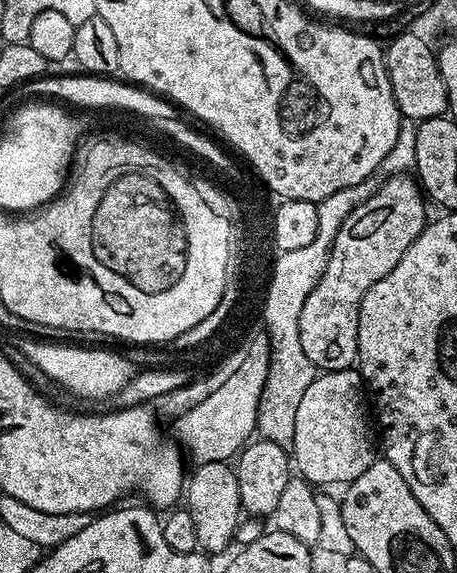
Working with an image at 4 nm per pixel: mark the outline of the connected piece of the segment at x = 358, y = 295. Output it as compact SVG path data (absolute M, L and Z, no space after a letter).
M392 174L387 179L388 181L381 188L379 185L373 191L370 198L366 198L366 202L359 204L348 215L346 222L342 222L332 243L326 266L318 282L310 290L310 298L306 298L306 306L302 306L302 318L300 319L302 350L306 350L306 358L310 358L312 365L320 372L337 372L356 364L358 314L366 290L370 290L374 282L386 278L386 274L390 274L390 270L398 266L398 258L402 258L402 254L410 250L410 242L414 242L414 238L418 238L418 234L424 229L426 196L419 183L408 174Z

